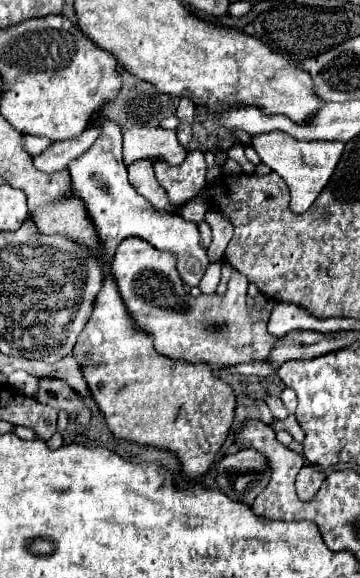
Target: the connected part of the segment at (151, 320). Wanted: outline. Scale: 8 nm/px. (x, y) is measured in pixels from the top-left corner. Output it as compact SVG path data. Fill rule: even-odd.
M125 238L125 240L117 246L117 250L115 250L115 260L111 260L111 274L115 276L115 282L117 282L117 286L119 286L119 292L121 292L123 300L125 300L127 310L129 310L129 314L133 316L135 324L137 324L141 330L145 330L145 332L153 334L155 350L157 350L157 352L161 352L161 354L165 354L165 356L169 356L169 358L179 358L179 360L187 360L187 362L199 362L199 360L201 360L201 362L207 362L207 364L211 364L211 366L235 366L235 364L241 364L241 362L265 360L265 358L269 356L269 352L271 352L273 344L279 340L277 336L269 334L269 330L267 330L267 322L269 322L269 316L271 316L273 306L275 306L275 302L273 302L273 300L267 300L263 308L253 306L251 310L247 310L247 306L245 306L245 304L243 304L243 306L239 306L239 284L231 286L231 280L229 280L229 286L227 286L227 294L223 294L223 296L221 296L221 294L211 294L211 296L209 296L209 294L201 294L201 296L193 298L191 294L187 294L187 292L185 292L183 282L181 282L181 278L177 276L175 258L173 258L171 254L167 254L167 252L159 252L157 248L149 246L149 244L147 244L145 240L141 240L141 238Z

